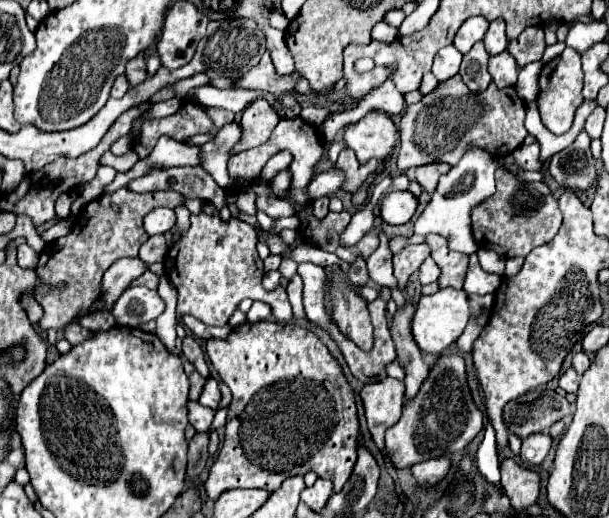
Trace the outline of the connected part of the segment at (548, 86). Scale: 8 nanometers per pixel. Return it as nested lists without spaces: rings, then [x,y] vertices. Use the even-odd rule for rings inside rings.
[[[565,48],[557,58],[547,62],[541,68],[539,74],[539,94],[537,94],[537,104],[539,104],[539,114],[543,124],[553,132],[553,134],[565,134],[571,128],[573,114],[577,106],[583,102],[581,96],[583,88],[583,70],[581,70],[581,54],[575,52],[573,48]]]

